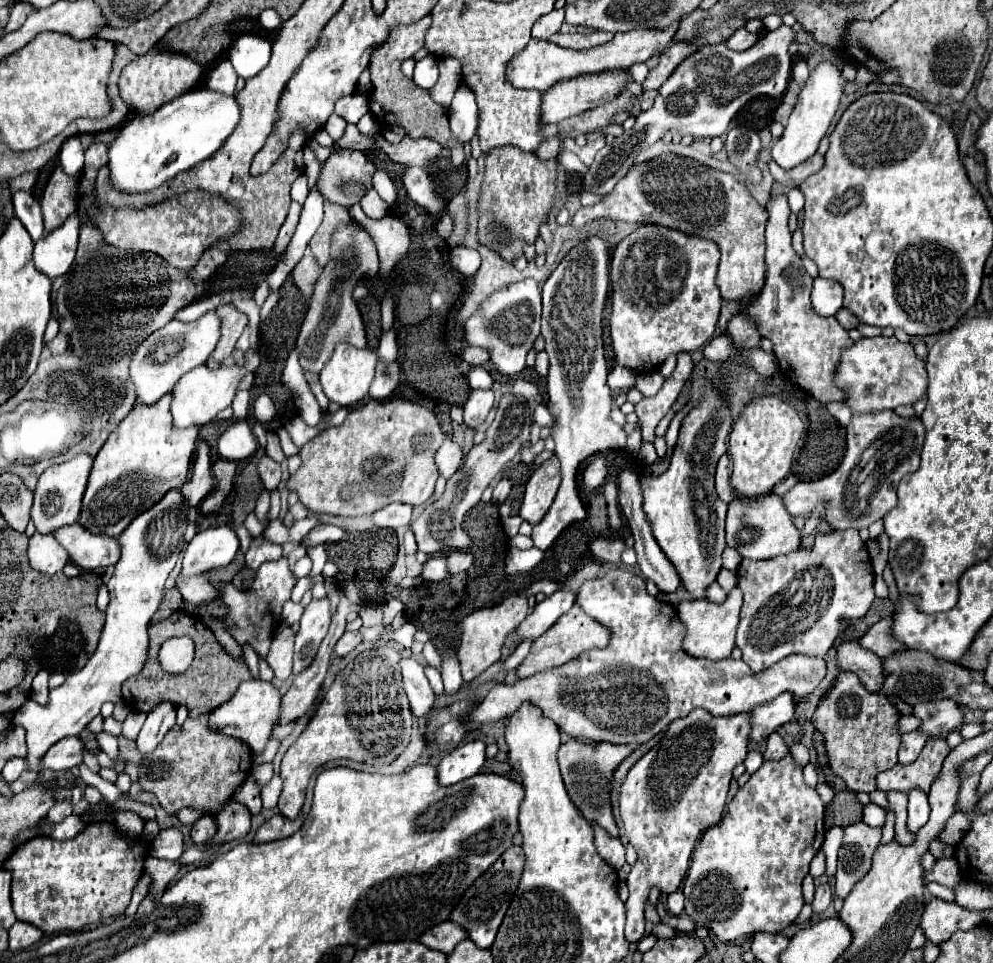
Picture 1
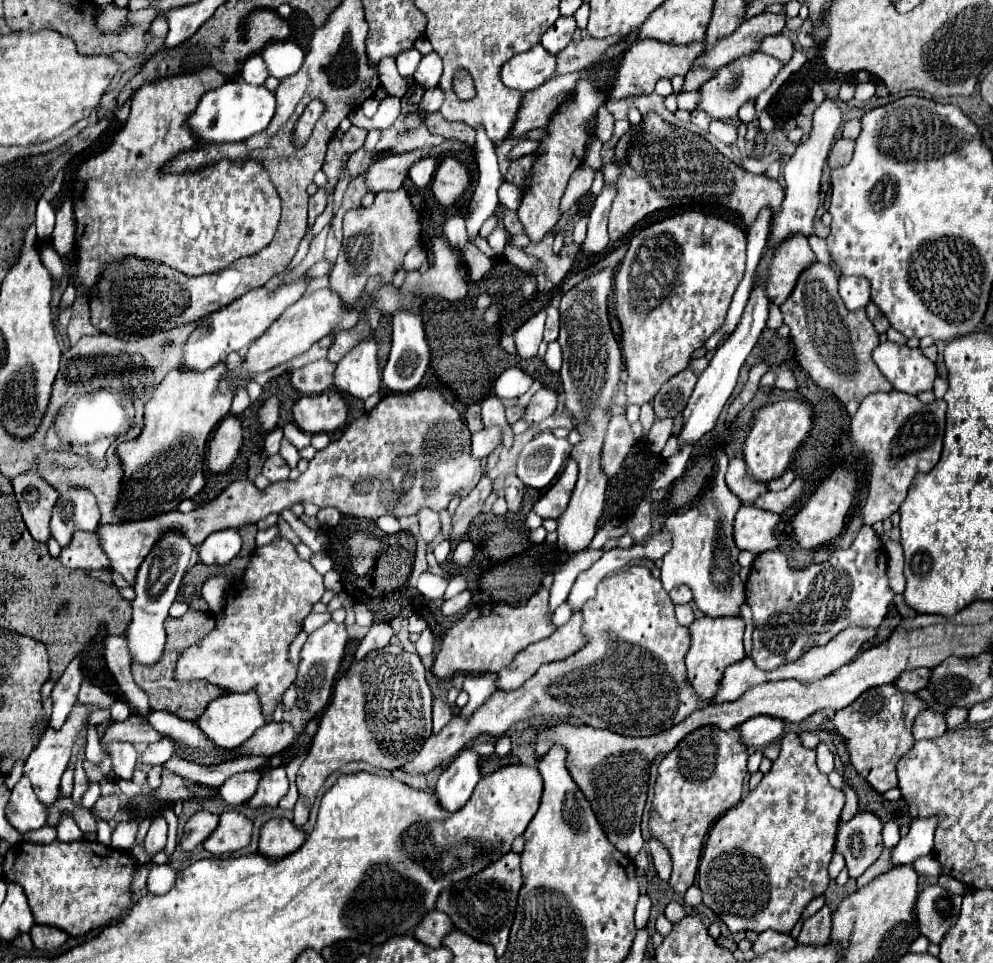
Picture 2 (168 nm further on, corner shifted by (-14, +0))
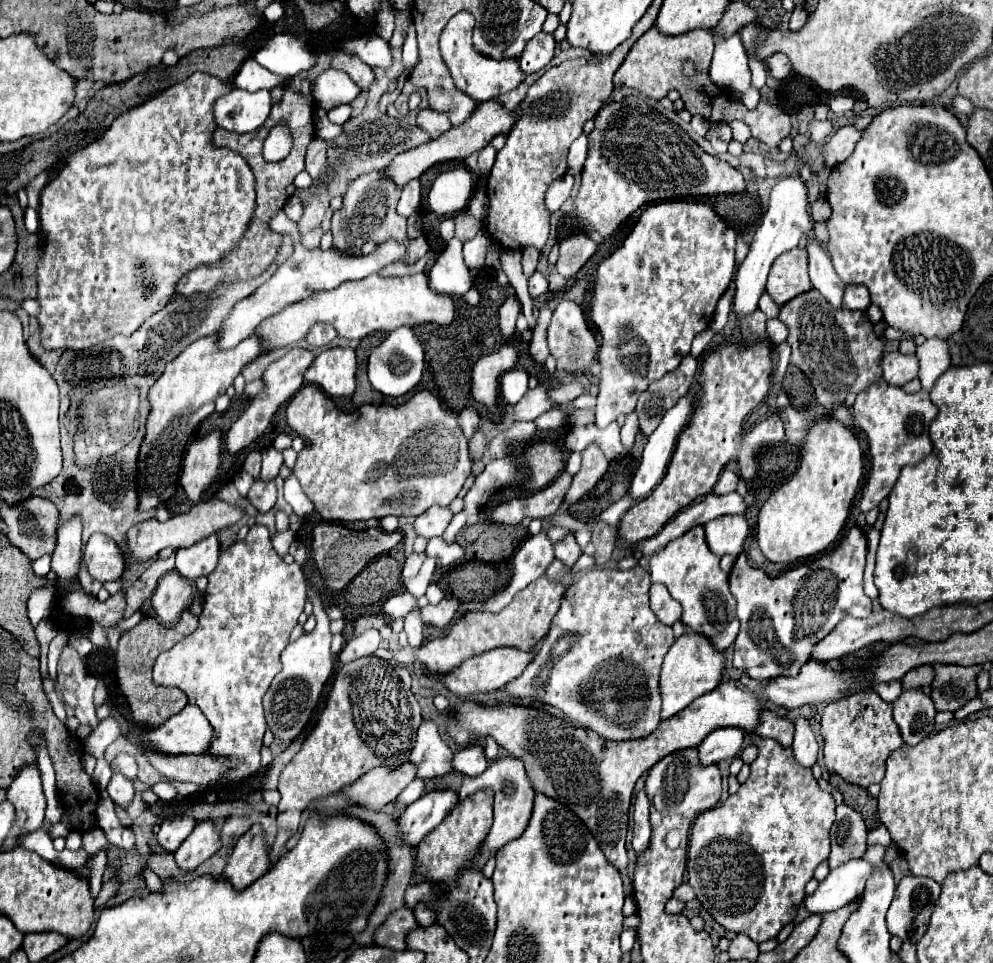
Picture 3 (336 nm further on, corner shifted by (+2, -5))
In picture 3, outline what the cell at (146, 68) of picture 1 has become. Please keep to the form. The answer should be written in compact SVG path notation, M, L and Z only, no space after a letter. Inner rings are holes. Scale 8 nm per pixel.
M194 72L188 80L170 86L156 98L148 100L144 106L140 104L140 106L128 110L126 114L118 116L112 122L112 128L108 128L108 132L100 140L96 140L94 144L68 156L60 174L44 186L44 190L40 194L40 210L38 210L40 232L44 236L44 254L38 264L38 298L36 298L40 304L36 320L40 324L42 348L46 348L46 350L56 350L56 348L84 350L84 348L90 348L90 346L104 342L106 338L112 338L118 334L130 336L132 332L136 332L140 328L140 324L146 318L150 318L154 312L162 310L168 302L174 300L174 296L176 296L174 286L186 272L190 272L192 268L196 268L200 264L214 264L216 260L222 260L222 256L226 256L238 244L240 236L244 234L244 228L248 226L248 222L252 218L252 208L256 202L254 174L238 152L214 146L214 142L212 142L212 134L218 128L216 120L214 120L214 102L220 96L228 94L230 90L232 90L232 86L228 82L222 82L206 72Z

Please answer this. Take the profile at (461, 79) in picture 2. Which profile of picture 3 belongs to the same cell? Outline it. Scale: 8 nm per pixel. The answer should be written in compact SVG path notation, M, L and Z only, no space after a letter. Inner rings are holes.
M430 108L418 112L418 126L422 130L428 130L432 138L438 138L442 132L446 132L448 128L452 128L448 116L444 116L444 114L436 112L436 110L430 110Z

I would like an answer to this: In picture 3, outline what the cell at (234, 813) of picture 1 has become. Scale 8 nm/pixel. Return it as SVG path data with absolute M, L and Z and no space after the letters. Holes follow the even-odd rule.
M200 822L194 832L180 844L180 848L174 852L174 860L180 870L194 872L206 858L216 854L220 848L220 836L214 822Z

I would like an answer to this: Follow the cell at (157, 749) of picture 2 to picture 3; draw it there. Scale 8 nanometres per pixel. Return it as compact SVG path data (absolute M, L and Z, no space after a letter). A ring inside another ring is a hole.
M118 754L110 766L112 766L112 772L118 772L128 780L136 780L138 776L138 764L130 754Z

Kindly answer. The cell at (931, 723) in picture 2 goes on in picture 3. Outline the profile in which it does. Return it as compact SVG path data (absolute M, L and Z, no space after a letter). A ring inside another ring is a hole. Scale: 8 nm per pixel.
M920 688L902 690L894 700L894 720L900 726L902 738L906 744L918 744L928 738L934 730L934 702Z

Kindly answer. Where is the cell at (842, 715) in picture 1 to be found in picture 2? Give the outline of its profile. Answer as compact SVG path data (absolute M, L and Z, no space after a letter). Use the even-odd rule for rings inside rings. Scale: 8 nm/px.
M880 685L864 691L858 701L838 711L834 717L836 731L848 741L850 763L880 793L898 787L896 763L914 747L912 725L918 713L928 705L912 693L900 693L894 685Z

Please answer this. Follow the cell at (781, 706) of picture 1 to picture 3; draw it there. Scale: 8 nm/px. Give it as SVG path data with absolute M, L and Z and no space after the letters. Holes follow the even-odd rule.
M716 728L712 730L704 742L698 744L698 754L700 754L700 764L716 764L726 758L734 758L740 748L742 748L742 728Z

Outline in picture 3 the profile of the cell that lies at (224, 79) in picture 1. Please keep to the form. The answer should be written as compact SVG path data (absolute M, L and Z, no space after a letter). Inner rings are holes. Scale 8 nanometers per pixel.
M252 58L244 60L244 64L240 66L240 70L234 76L234 86L240 90L248 90L248 92L256 92L260 88L268 88L268 90L278 88L278 86L284 88L284 86L288 86L288 82L290 82L290 78L270 72L268 68L256 64L256 60L252 60Z

